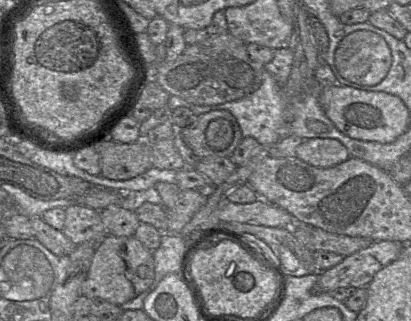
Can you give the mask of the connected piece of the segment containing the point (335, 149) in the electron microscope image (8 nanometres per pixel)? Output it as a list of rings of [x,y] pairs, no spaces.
[[[330,138],[304,139],[296,149],[296,158],[317,168],[331,168],[349,159],[347,148]]]

